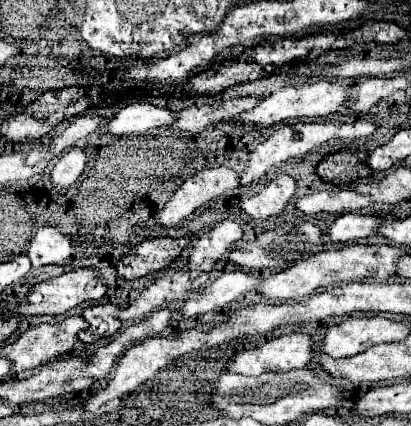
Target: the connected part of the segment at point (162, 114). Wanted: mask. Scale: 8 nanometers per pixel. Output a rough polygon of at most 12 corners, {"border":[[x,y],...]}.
{"border":[[130,104],[110,122],[110,136],[142,134],[169,126],[177,113]]}

